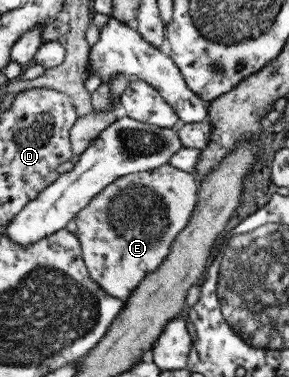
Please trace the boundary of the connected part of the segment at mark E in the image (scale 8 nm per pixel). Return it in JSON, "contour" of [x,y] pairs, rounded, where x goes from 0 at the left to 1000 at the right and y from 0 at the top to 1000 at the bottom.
{"contour":[[[581,435],[526,451],[439,462],[367,491],[339,517],[325,517],[298,546],[277,552],[249,581],[246,610],[266,629],[284,690],[311,740],[360,777],[433,801],[464,764],[526,724],[581,679],[592,645],[651,592],[685,523],[678,464]]]}

